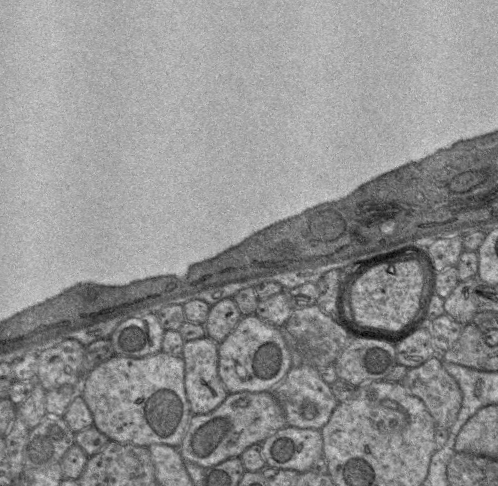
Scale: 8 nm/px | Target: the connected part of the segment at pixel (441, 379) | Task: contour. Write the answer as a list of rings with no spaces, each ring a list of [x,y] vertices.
[[[440,353],[422,365],[408,369],[401,381],[423,401],[436,426],[450,429],[462,404],[462,392],[456,380],[444,369]]]

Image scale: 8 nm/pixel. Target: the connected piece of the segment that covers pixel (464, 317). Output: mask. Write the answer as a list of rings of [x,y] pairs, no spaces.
[[[478,278],[460,281],[451,294],[444,299],[445,315],[461,325],[473,322],[479,311],[476,305],[476,288]]]

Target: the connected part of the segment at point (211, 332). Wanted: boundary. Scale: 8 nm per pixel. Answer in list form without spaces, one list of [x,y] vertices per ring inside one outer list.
[[[224,299],[210,307],[208,318],[203,324],[206,336],[221,343],[238,325],[242,314],[233,299]]]

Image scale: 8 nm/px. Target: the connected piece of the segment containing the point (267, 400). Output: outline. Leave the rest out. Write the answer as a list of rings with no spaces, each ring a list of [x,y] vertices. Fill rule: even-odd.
[[[272,392],[228,393],[226,399],[213,411],[191,416],[178,451],[185,462],[193,462],[202,468],[209,468],[232,457],[239,457],[247,448],[253,444],[262,444],[266,438],[286,425],[284,411]]]

